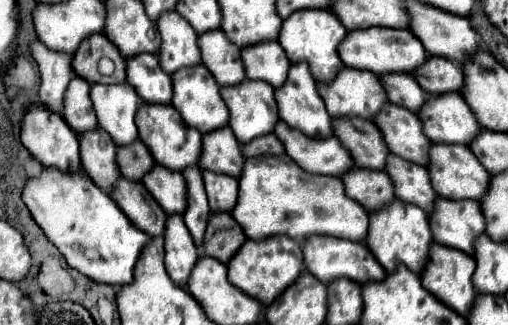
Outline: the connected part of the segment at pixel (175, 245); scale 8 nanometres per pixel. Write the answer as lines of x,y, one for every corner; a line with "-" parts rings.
168,218
166,222
166,272
172,282
180,288
188,286
188,278
192,268
198,262
198,250
194,250
194,242
182,218

